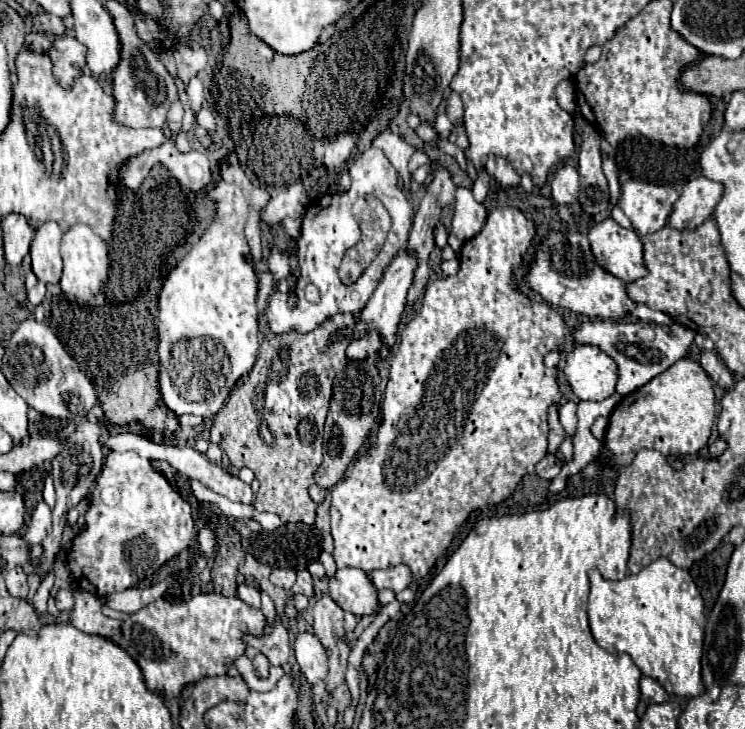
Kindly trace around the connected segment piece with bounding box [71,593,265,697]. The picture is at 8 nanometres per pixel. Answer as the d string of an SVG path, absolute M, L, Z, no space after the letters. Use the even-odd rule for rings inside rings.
M89 593L89 597L75 599L71 623L85 631L105 635L117 645L125 647L129 655L141 667L147 687L159 691L163 697L177 697L181 687L197 683L209 675L227 673L227 663L245 653L247 643L241 639L243 633L263 635L265 617L259 609L249 607L237 597L223 597L217 593L195 595L189 601L173 605L169 599L157 599L149 607L133 613L125 621L109 619L101 613L103 601Z

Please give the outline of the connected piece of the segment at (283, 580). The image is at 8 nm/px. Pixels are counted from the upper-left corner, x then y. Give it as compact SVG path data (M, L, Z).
M274 569L270 575L270 581L276 586L290 589L296 581L294 569Z

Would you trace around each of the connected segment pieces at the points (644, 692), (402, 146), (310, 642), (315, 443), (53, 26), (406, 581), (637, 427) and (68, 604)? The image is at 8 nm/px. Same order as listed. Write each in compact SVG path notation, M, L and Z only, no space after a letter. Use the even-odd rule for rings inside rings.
M641 677L639 687L641 687L641 701L643 701L645 705L663 703L663 701L669 701L669 699L671 699L669 693L667 693L659 683L655 683L655 681L649 679L649 677Z
M383 131L375 141L372 142L373 147L379 147L387 159L391 161L391 165L399 171L405 189L411 189L411 173L407 169L407 161L411 157L411 153L415 151L411 145L407 145L399 135L391 133L391 131Z
M299 633L295 637L295 657L299 661L301 673L305 675L309 685L315 685L327 675L327 659L325 649L319 639L311 633Z
M343 313L309 335L267 335L257 351L255 367L213 417L211 443L227 453L231 465L249 467L255 473L261 481L255 509L277 513L283 523L315 523L317 505L307 489L315 483L313 473L323 461L321 441L335 377L333 357L339 353L339 361L345 361L349 339L341 339L333 347L327 341L333 331L349 323L353 323L353 315Z
M39 13L39 15L35 15L35 31L39 31L39 33L51 33L51 35L63 35L65 33L65 25L55 15Z
M395 565L391 569L385 571L371 571L367 573L371 577L371 581L375 583L375 587L381 589L393 589L395 593L401 593L403 589L407 589L413 583L413 575L411 569L407 565Z
M687 357L679 359L661 375L653 377L641 389L625 395L613 409L605 433L603 447L615 461L615 469L627 467L635 453L643 447L651 447L665 457L675 455L679 459L697 455L709 441L715 421L715 393L709 375L703 367Z
M59 589L55 595L57 609L71 609L73 607L73 593L69 589Z

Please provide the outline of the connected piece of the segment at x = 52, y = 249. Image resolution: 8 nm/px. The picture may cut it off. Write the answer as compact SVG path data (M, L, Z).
M47 221L35 233L31 243L31 259L33 259L33 273L43 283L59 283L61 279L61 247L63 231L57 223Z

